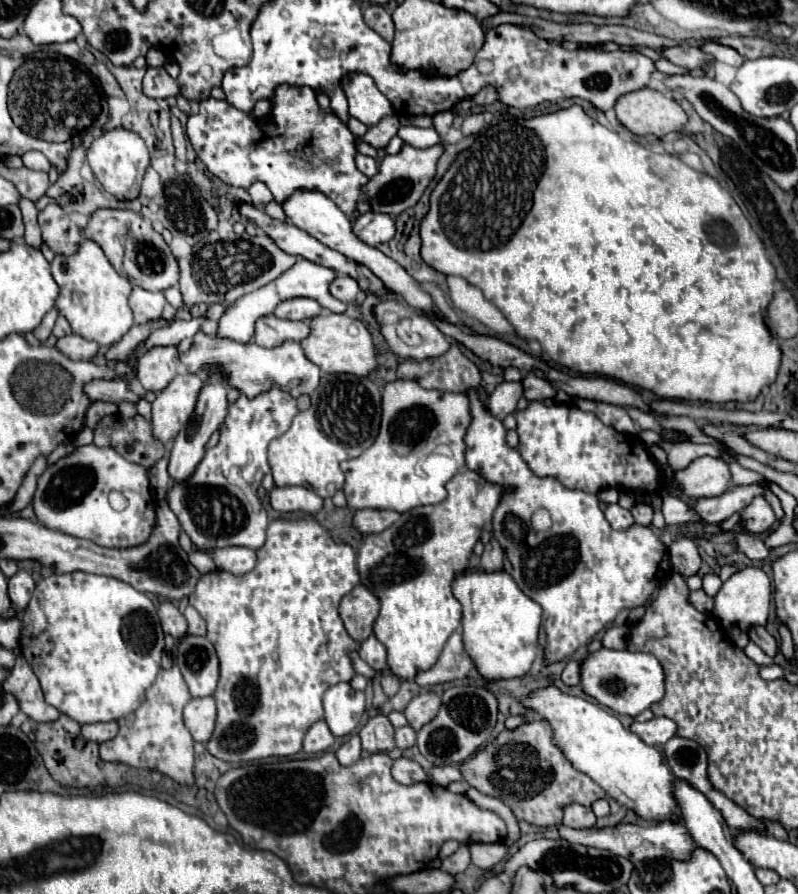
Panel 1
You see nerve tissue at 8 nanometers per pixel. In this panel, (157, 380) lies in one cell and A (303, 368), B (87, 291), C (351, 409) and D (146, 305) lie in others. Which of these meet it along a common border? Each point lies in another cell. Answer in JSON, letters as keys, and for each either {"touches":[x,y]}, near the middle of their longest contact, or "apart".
{"A":{"touches":[178,355]},"B":"apart","C":"apart","D":"apart"}

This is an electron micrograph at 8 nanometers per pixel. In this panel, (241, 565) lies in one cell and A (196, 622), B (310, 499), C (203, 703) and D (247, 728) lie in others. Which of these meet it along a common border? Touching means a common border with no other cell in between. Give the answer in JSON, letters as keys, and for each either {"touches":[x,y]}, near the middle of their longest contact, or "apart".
{"A":"apart","B":"apart","C":"apart","D":{"touches":[241,573]}}

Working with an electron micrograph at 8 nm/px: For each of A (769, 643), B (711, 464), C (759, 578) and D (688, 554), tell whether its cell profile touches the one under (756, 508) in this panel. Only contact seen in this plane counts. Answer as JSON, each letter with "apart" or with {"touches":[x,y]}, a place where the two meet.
{"A":"apart","B":"apart","C":"apart","D":"apart"}

